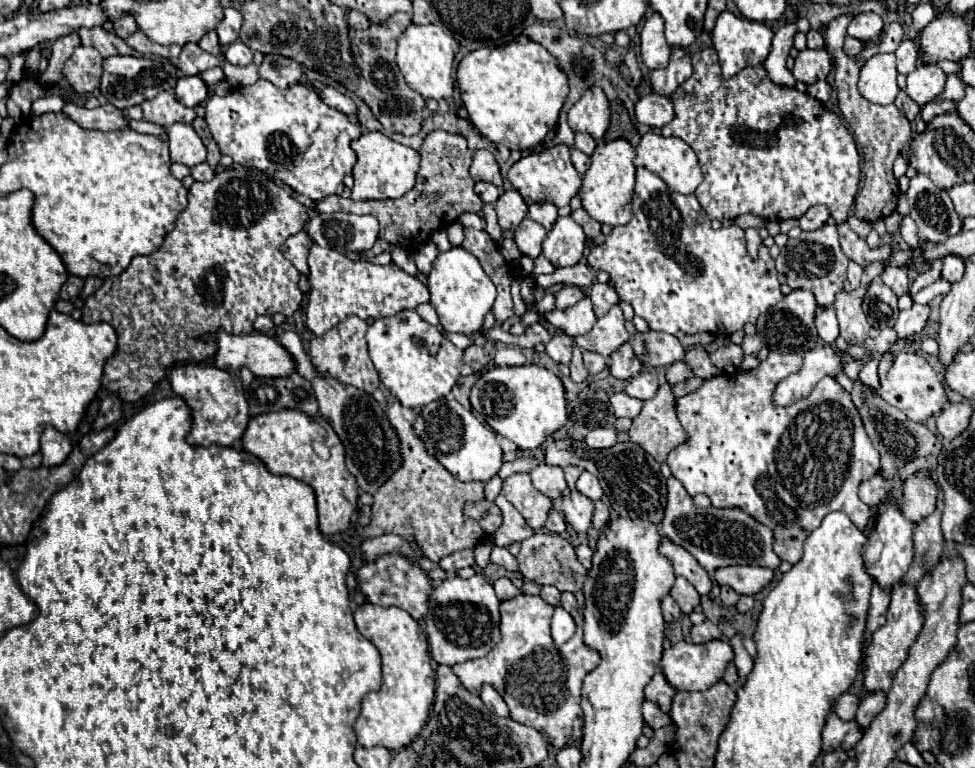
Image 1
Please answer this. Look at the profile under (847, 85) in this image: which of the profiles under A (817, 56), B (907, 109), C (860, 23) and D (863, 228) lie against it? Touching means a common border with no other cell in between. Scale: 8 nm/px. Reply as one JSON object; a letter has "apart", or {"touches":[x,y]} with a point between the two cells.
{"A":{"touches":[832,55]},"B":{"touches":[902,114]},"C":{"touches":[848,25]},"D":{"touches":[860,218]}}

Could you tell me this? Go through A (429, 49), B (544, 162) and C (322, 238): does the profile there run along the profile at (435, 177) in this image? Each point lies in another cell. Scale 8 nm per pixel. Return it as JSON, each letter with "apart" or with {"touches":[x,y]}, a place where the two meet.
{"A":"apart","B":"apart","C":{"touches":[374,216]}}

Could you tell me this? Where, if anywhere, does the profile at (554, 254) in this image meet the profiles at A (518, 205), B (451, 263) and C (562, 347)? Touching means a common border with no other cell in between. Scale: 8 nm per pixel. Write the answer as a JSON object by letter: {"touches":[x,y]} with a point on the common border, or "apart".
{"A":"apart","B":"apart","C":"apart"}

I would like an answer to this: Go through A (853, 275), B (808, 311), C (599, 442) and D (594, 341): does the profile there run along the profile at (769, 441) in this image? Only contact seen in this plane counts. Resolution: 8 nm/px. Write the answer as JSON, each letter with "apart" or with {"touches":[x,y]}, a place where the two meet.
{"A":"apart","B":{"touches":[787,352]},"C":"apart","D":"apart"}

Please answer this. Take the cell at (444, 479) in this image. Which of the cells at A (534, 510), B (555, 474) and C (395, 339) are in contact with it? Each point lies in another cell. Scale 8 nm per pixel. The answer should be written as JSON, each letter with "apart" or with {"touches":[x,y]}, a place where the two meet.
{"A":"apart","B":"apart","C":{"touches":[404,405]}}

